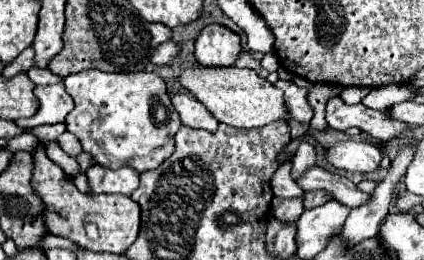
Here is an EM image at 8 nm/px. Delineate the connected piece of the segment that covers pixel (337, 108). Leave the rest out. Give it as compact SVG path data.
M340 97L328 99L326 121L332 129L340 129L340 131L346 131L350 127L358 127L364 133L368 133L370 137L376 137L384 143L402 137L402 133L408 127L406 123L392 119L392 117L384 115L382 111L368 109L362 103L346 105L346 103L342 103Z

